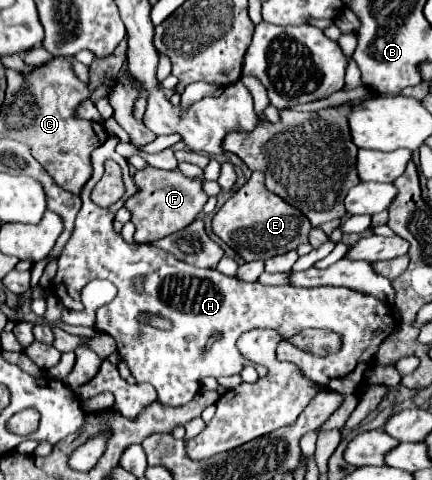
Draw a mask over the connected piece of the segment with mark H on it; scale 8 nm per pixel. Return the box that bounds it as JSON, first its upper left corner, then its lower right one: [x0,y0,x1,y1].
[53,136,395,430]

